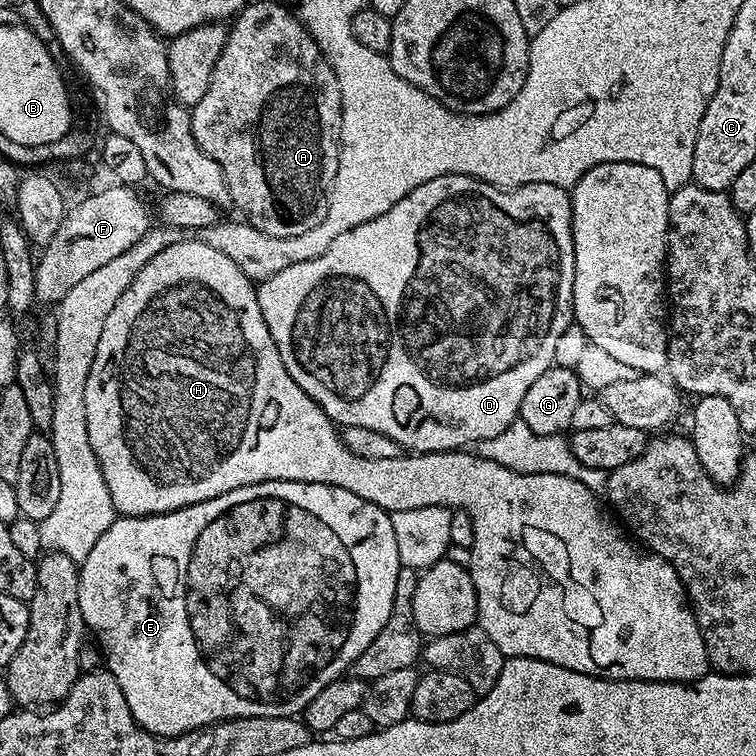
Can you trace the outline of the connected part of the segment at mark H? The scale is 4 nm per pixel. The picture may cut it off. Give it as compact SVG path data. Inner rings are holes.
M182 238L177 244L166 246L166 250L154 254L154 258L150 258L150 262L146 262L142 270L138 270L134 282L130 282L122 298L114 302L106 322L102 322L102 338L98 338L94 366L90 366L90 374L86 378L86 430L90 430L90 446L98 458L106 490L110 490L110 498L120 516L162 516L165 512L206 502L210 498L218 498L218 494L226 494L230 490L238 490L242 486L250 486L263 480L301 480L311 484L333 484L342 490L350 490L350 494L358 494L358 498L366 498L366 502L389 514L402 510L418 510L422 506L459 510L472 519L474 530L470 571L476 591L476 624L486 630L486 634L490 634L490 642L494 642L494 646L498 646L498 650L502 650L506 658L534 658L550 662L554 666L562 666L566 670L598 676L602 680L657 680L663 684L690 684L709 675L706 642L674 566L656 553L633 543L625 529L607 511L604 513L600 509L600 504L596 501L597 493L569 476L522 474L506 466L498 466L498 462L493 460L483 460L472 450L418 452L385 460L358 458L358 454L345 446L337 425L321 410L318 402L311 400L302 390L302 386L298 386L298 382L290 378L282 362L282 354L278 354L278 346L274 346L274 338L270 338L270 330L262 318L256 289L257 285L253 280L242 274L242 270L238 270L238 266L234 266L234 262L226 258L226 254L214 250L214 246L206 246L206 242L199 238Z

